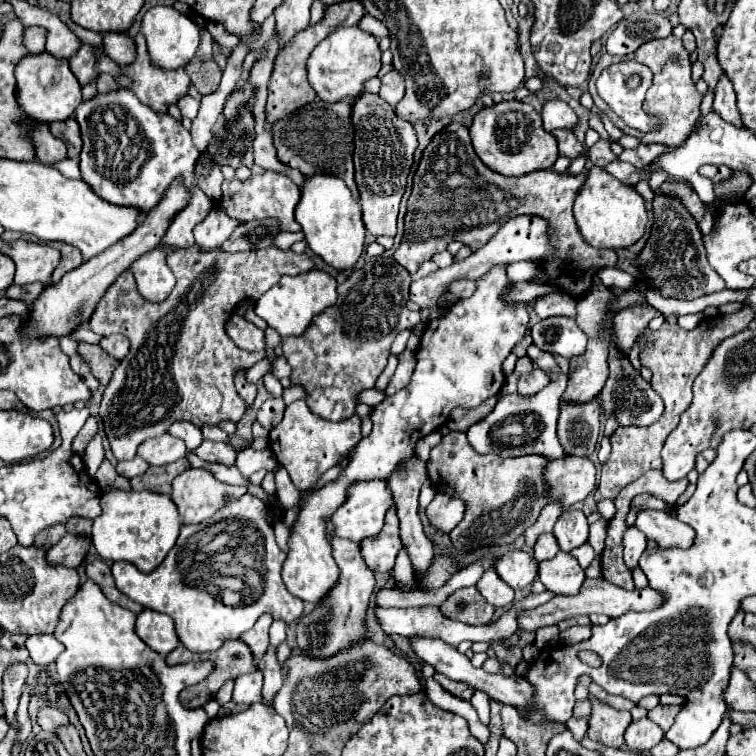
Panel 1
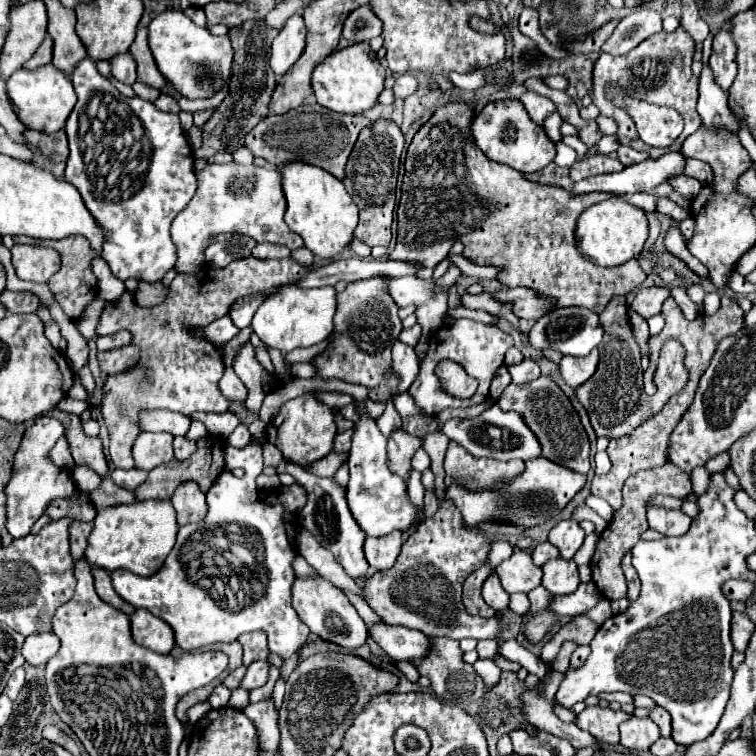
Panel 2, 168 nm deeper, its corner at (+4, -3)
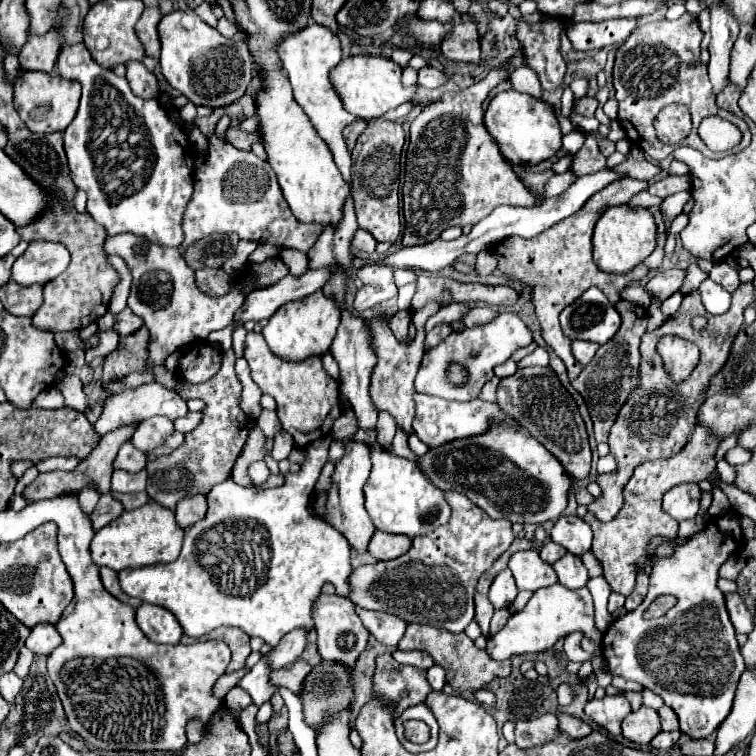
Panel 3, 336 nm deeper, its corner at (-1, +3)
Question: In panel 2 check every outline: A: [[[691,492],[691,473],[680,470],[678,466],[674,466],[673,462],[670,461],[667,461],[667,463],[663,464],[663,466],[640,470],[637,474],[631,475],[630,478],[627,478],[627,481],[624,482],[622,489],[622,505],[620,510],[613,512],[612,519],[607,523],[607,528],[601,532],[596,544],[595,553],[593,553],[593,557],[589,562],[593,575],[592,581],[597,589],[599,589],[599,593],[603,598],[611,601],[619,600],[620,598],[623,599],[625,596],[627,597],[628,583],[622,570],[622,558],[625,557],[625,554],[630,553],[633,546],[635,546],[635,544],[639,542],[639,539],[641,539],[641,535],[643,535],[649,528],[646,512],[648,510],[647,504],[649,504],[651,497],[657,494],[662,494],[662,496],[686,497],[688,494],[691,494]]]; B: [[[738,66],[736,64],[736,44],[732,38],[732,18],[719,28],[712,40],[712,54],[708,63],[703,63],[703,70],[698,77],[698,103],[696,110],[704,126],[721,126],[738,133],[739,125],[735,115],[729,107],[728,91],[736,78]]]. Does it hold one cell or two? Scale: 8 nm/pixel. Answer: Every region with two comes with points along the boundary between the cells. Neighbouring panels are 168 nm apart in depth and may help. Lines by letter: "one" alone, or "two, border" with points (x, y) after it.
A: one
B: two, border (709, 63), (715, 81), (727, 91)

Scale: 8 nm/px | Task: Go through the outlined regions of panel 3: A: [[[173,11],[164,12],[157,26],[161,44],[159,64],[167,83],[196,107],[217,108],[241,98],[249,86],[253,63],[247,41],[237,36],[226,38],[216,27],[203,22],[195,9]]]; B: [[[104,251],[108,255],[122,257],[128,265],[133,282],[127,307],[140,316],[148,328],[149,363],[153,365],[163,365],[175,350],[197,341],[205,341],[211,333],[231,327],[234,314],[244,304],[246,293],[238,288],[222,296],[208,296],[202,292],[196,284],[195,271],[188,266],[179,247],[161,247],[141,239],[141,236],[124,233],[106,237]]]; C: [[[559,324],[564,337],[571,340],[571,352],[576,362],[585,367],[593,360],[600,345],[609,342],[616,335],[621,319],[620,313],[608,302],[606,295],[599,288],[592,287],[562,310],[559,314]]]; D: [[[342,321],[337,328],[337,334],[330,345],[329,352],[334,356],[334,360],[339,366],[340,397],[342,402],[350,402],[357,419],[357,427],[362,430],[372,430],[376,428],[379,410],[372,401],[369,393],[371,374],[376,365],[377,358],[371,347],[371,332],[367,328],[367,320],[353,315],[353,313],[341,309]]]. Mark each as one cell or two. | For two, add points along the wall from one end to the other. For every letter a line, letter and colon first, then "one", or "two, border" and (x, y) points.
A: one
B: one
C: two, border (571, 341), (573, 339), (584, 339), (599, 345)
D: one

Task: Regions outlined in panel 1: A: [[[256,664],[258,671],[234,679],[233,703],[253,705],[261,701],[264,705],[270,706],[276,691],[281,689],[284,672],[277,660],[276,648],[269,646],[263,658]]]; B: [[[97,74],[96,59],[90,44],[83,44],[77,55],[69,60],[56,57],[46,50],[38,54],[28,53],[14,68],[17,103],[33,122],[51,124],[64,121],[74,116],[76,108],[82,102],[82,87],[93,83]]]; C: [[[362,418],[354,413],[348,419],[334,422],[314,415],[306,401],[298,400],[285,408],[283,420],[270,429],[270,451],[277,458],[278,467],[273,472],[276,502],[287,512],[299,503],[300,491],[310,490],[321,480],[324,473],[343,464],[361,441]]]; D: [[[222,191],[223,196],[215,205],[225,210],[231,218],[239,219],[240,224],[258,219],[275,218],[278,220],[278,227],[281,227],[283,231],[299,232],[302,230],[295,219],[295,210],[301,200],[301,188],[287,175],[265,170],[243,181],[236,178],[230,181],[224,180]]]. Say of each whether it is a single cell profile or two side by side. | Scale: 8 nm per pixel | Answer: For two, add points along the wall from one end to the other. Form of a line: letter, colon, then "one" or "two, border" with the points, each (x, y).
A: two, border (258, 670), (263, 677), (261, 700)
B: two, border (68, 60), (70, 71), (81, 87)
C: two, border (279, 465), (287, 471), (290, 480), (300, 490)
D: one

